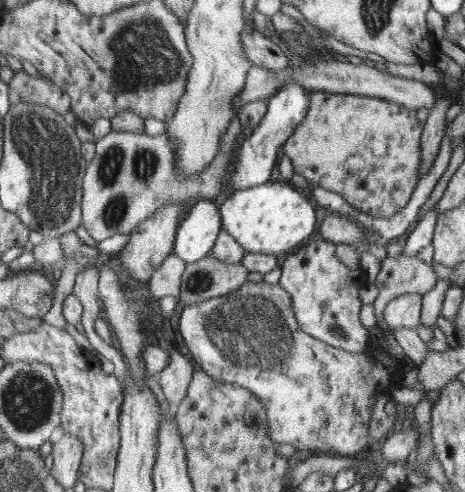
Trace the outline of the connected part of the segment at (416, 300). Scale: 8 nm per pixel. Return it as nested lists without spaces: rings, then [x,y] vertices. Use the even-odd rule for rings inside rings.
[[[400,293],[386,305],[383,318],[391,330],[404,328],[416,329],[420,325],[422,295]]]

